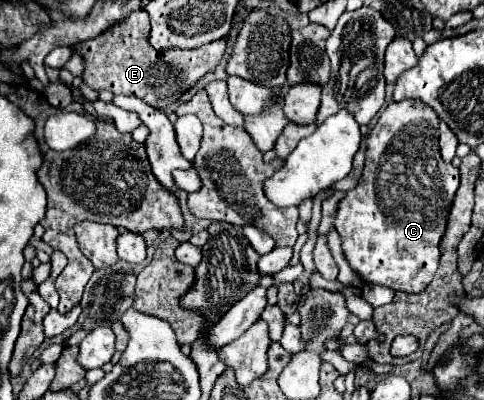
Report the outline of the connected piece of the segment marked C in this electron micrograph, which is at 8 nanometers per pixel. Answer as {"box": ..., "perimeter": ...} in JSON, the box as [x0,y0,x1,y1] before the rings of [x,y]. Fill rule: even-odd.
{"box":[334,99,460,293],"perimeter":[[[418,99],[390,103],[366,139],[366,165],[360,183],[340,199],[334,229],[342,239],[348,265],[368,285],[384,285],[392,291],[420,293],[434,279],[440,261],[440,239],[448,225],[448,211],[460,185],[460,171],[440,159],[438,115]]]}

